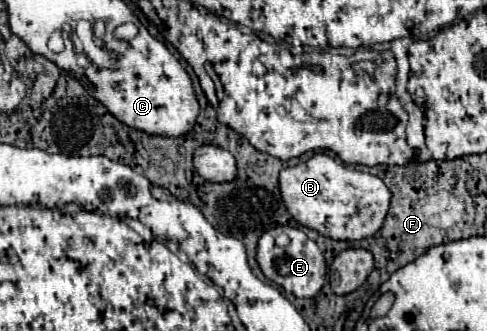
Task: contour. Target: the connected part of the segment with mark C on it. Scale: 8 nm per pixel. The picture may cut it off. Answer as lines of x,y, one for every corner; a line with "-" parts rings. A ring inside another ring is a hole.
139,27
139,35
131,43
111,39
109,49
119,49
119,67
103,73
103,79
91,79
95,85
95,97
109,109
109,113
121,123
149,135
187,135
197,121
199,101
195,97
191,77
169,49
149,35
145,27

